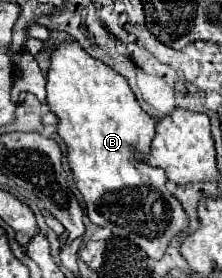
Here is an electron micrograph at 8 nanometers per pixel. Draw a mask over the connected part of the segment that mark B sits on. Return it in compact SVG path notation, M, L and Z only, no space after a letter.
M65 39L65 41L63 41L59 47L55 47L53 53L51 53L51 65L49 65L49 73L47 73L47 105L49 105L49 111L57 115L57 133L59 133L59 137L61 137L61 139L65 141L65 145L67 145L67 161L69 161L69 167L71 167L71 173L73 173L73 179L75 179L75 187L77 187L79 193L83 195L85 209L87 209L87 217L91 219L91 223L101 225L101 227L109 227L115 235L127 237L129 241L137 243L149 257L161 259L163 253L165 253L165 249L167 249L167 245L169 245L169 241L171 241L171 237L173 237L173 235L179 235L179 233L183 233L183 231L187 229L187 219L185 219L185 213L183 213L183 209L181 209L181 203L179 203L179 201L167 191L167 187L165 187L165 181L167 181L165 171L163 171L163 169L157 169L157 167L151 167L151 165L147 165L147 163L141 163L141 161L137 161L135 155L133 155L135 149L139 149L141 153L145 153L145 151L149 149L149 145L151 145L151 141L153 141L153 135L155 135L155 121L141 109L139 101L135 99L135 95L133 95L133 91L131 91L131 87L129 87L129 83L127 83L127 79L125 79L123 75L119 75L117 71L113 71L109 65L103 65L103 61L89 57L89 53L85 53L85 51L81 49L81 45L79 45L75 39Z

